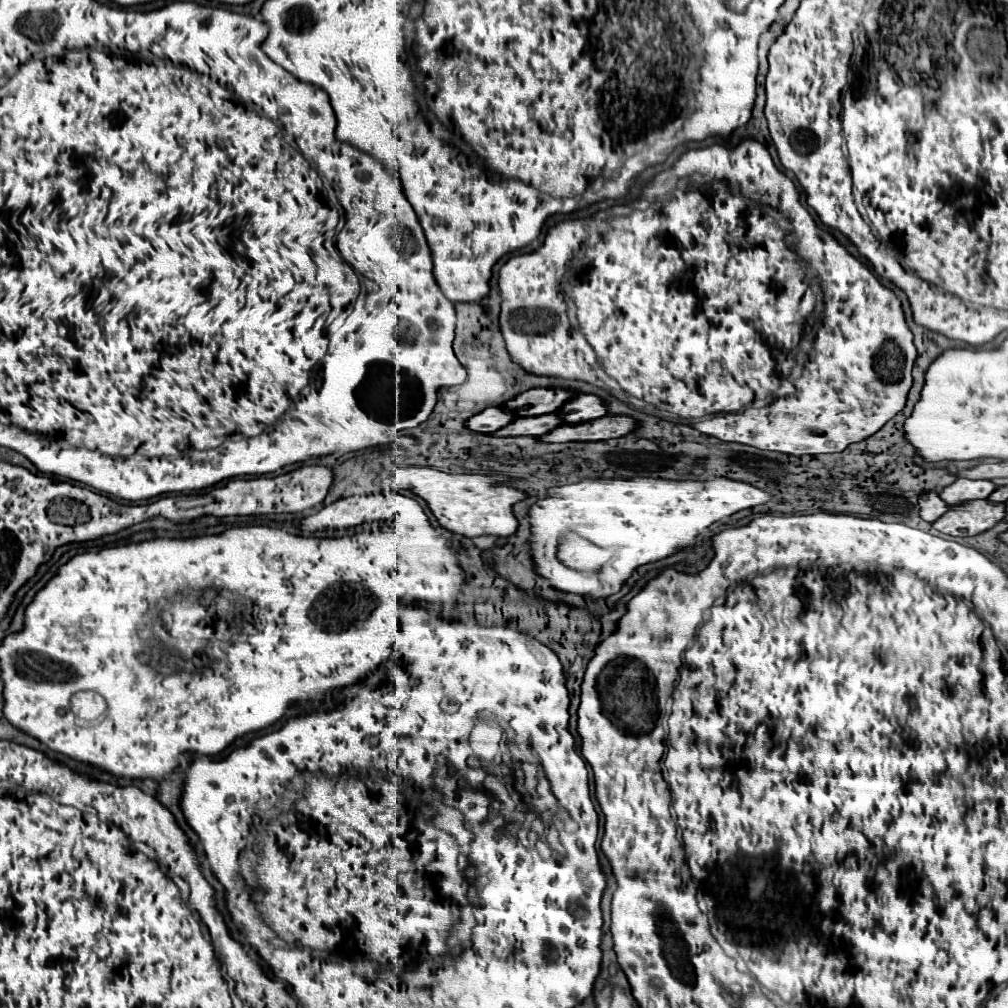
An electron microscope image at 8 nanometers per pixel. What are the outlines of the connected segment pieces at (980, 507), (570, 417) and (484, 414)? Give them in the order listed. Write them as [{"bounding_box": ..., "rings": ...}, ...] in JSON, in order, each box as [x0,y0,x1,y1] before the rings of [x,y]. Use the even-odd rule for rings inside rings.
[{"bounding_box":[933,501,1005,537],"rings":[[[967,501],[967,505],[955,505],[945,515],[941,515],[933,527],[939,533],[947,533],[953,537],[971,537],[991,529],[997,521],[1005,517],[1005,503],[983,501]]]},{"bounding_box":[559,393,609,423],"rings":[[[585,393],[575,395],[571,401],[567,401],[567,405],[563,405],[559,409],[559,415],[563,417],[565,423],[593,421],[593,419],[599,419],[599,417],[603,417],[607,413],[609,413],[607,403],[601,397],[585,395]]]},{"bounding_box":[467,407,515,433],"rings":[[[489,407],[485,411],[481,411],[479,415],[473,415],[467,425],[479,433],[495,433],[499,427],[503,429],[503,425],[509,425],[511,421],[515,421],[513,413],[505,407]]]}]

